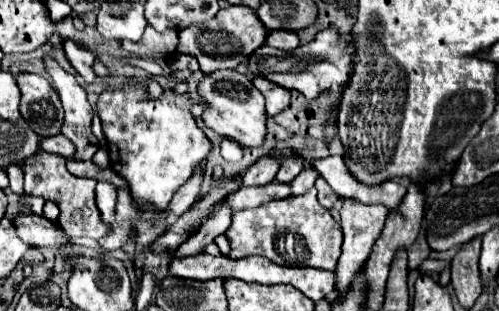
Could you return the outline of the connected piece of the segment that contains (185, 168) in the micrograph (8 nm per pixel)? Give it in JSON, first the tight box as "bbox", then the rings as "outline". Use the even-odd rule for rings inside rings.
{"bbox":[97,77,211,211],"outline":[[[125,77],[125,85],[115,91],[103,91],[97,101],[97,113],[107,139],[111,169],[129,183],[135,201],[163,211],[175,191],[191,179],[191,173],[211,153],[211,141],[191,115],[191,95],[177,95],[171,87],[163,89],[159,99],[147,99],[149,91],[135,77]]]}

